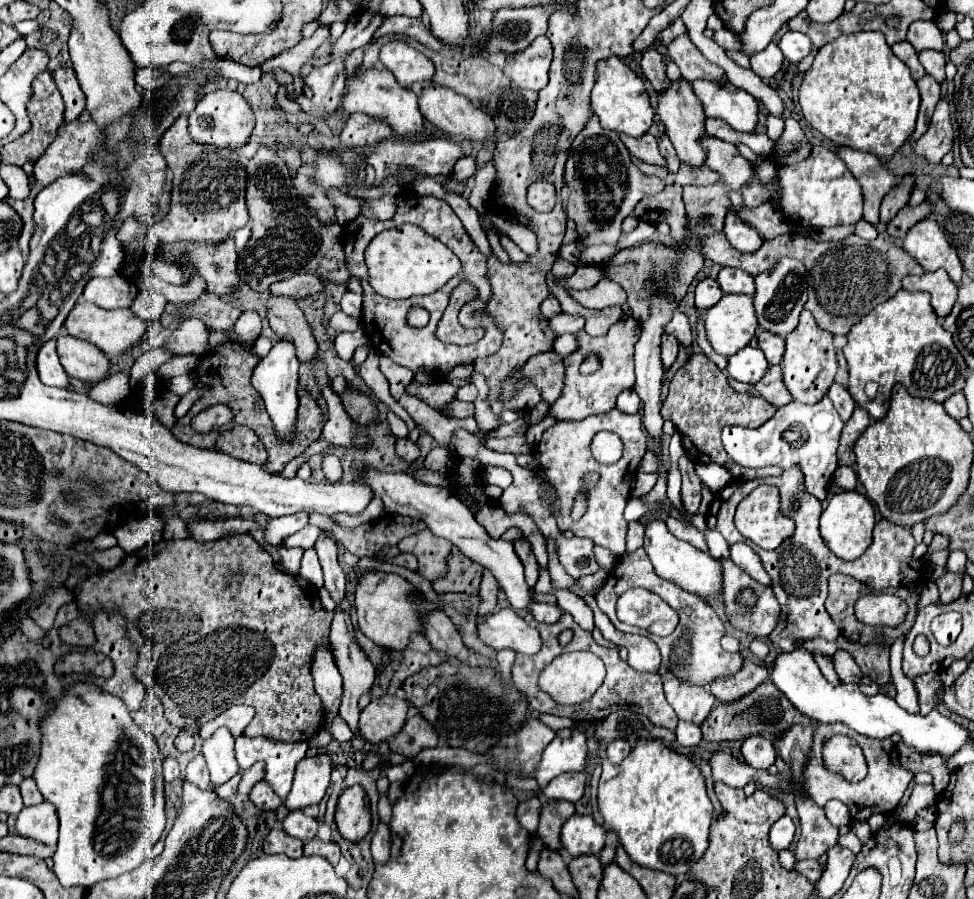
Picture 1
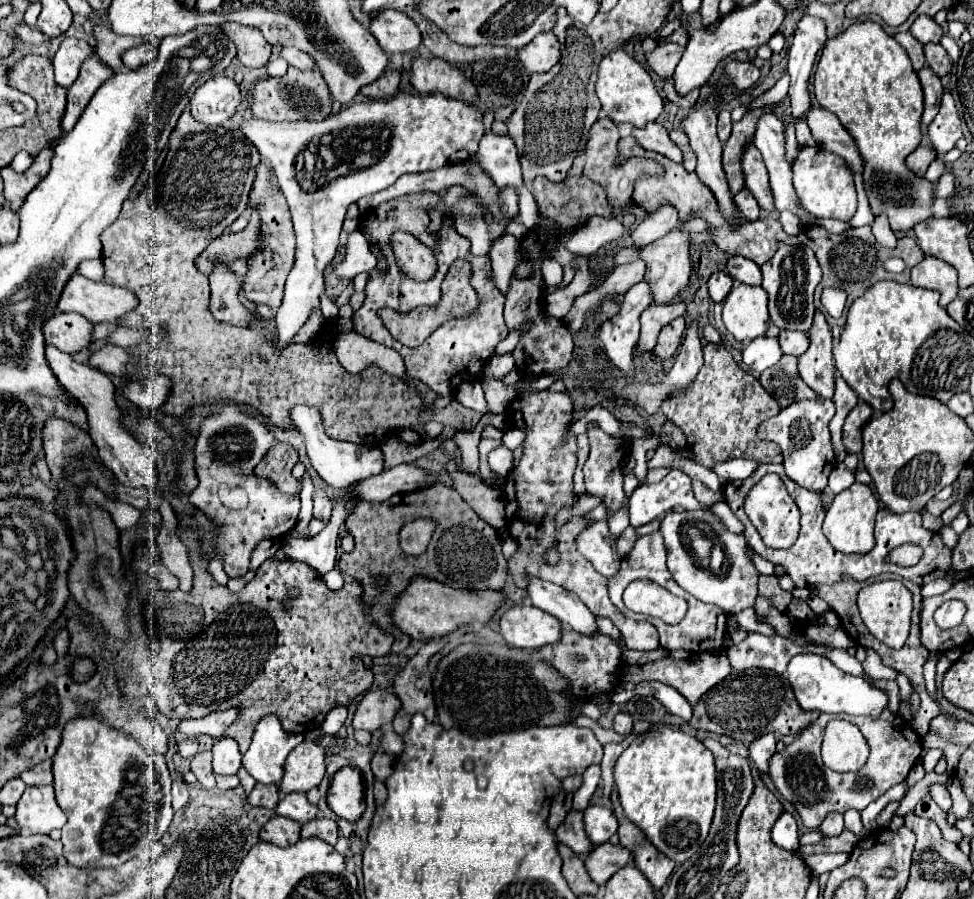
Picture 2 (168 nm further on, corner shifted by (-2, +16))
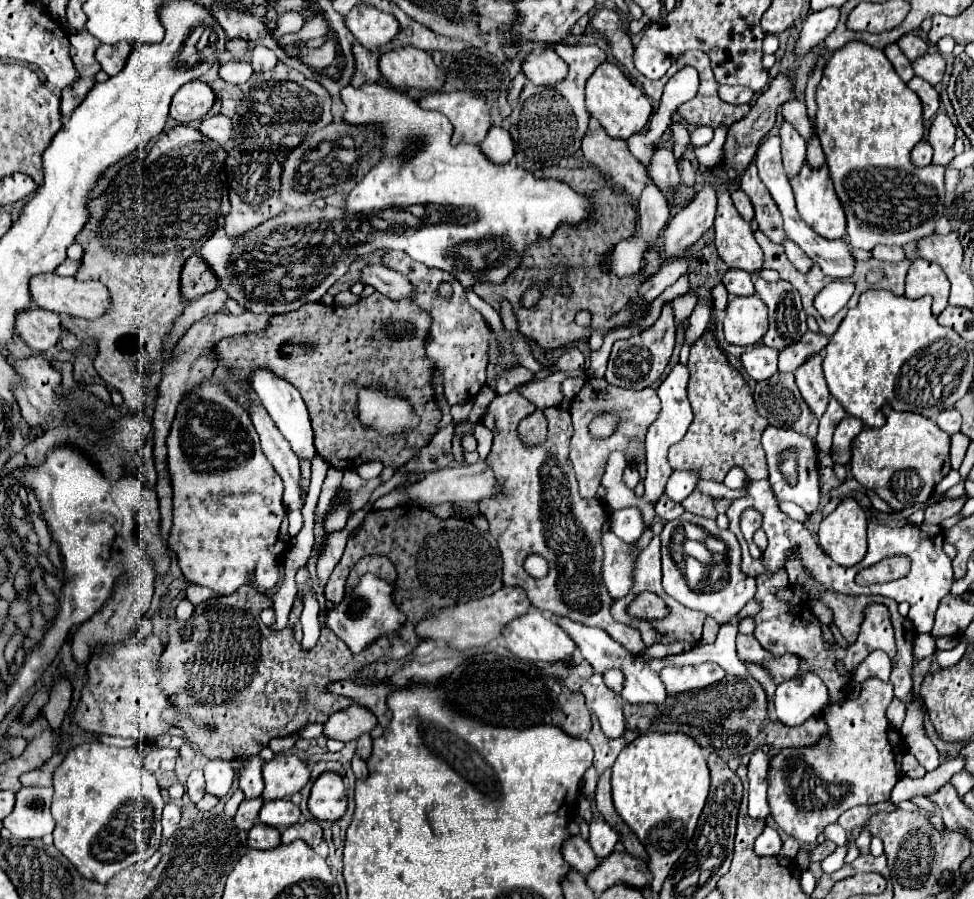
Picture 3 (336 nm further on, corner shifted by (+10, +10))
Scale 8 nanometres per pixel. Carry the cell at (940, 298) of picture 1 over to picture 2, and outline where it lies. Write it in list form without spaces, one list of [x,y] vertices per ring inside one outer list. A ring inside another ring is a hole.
[[[926,256],[920,264],[916,264],[912,268],[912,280],[914,286],[918,288],[928,288],[928,290],[938,290],[940,296],[940,306],[946,308],[954,296],[958,294],[958,274],[956,270],[938,260],[938,258],[930,258]]]

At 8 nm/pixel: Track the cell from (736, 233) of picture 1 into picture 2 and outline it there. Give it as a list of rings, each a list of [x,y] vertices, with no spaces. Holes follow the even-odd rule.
[[[742,188],[742,190],[734,196],[734,202],[736,202],[738,210],[744,214],[746,220],[750,220],[750,222],[758,220],[760,208],[758,208],[758,202],[754,200],[754,196],[748,192],[748,188]]]

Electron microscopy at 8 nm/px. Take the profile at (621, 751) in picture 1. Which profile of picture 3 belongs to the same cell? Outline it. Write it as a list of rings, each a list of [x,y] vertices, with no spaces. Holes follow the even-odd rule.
[[[594,674],[588,682],[584,682],[580,692],[586,696],[586,702],[588,706],[592,706],[592,712],[596,712],[602,732],[608,738],[622,736],[624,734],[624,716],[622,716],[624,702],[616,692],[606,688],[602,674]]]

